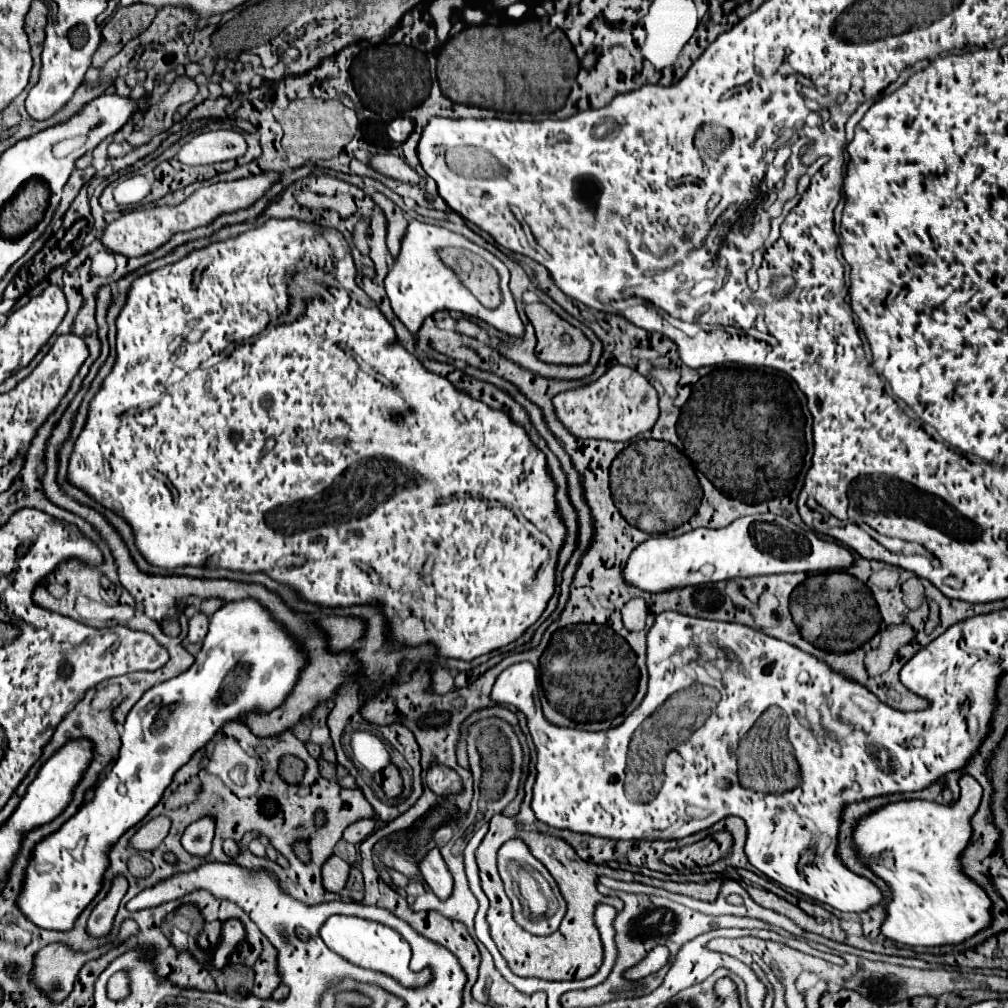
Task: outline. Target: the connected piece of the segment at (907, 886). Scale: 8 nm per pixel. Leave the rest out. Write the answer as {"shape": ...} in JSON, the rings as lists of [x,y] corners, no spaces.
{"shape":[[[963,773],[961,798],[955,804],[903,800],[861,818],[855,846],[867,866],[893,890],[881,932],[907,946],[961,944],[993,924],[993,902],[987,892],[963,872],[963,852],[971,844],[971,816],[981,802],[981,786]]]}

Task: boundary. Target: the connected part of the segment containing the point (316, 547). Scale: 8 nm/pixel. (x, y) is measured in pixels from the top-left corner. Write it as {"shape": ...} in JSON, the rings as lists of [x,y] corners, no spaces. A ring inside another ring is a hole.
{"shape":[[[273,218],[273,219],[270,219],[270,220],[268,220],[268,221],[267,221],[267,222],[266,222],[266,223],[265,223],[265,224],[263,224],[263,225],[262,225],[262,226],[259,226],[259,228],[253,228],[253,230],[249,230],[249,232],[243,232],[243,234],[239,234],[239,236],[235,236],[235,238],[227,238],[227,240],[221,240],[221,242],[213,242],[213,244],[209,244],[209,246],[207,246],[207,247],[205,247],[205,248],[201,248],[201,250],[193,250],[193,252],[189,252],[189,254],[187,254],[187,256],[185,256],[185,258],[181,258],[181,260],[179,260],[179,262],[175,262],[175,264],[169,264],[169,266],[165,266],[165,268],[157,268],[157,270],[153,270],[153,272],[149,272],[149,274],[143,274],[143,276],[139,276],[139,278],[135,278],[135,280],[133,280],[133,284],[131,284],[131,288],[129,288],[129,290],[127,290],[127,294],[125,294],[125,306],[123,306],[123,308],[121,308],[121,312],[119,312],[119,316],[117,316],[117,322],[115,322],[115,324],[117,324],[117,358],[115,358],[115,364],[113,364],[113,368],[111,368],[111,372],[109,372],[109,376],[107,376],[107,378],[105,378],[105,380],[103,380],[103,384],[101,384],[101,388],[99,388],[99,392],[97,392],[97,394],[95,394],[95,398],[93,398],[93,400],[91,400],[91,404],[89,404],[89,412],[87,412],[87,422],[85,422],[85,426],[83,426],[83,430],[81,430],[81,434],[79,434],[79,438],[77,438],[77,440],[75,440],[75,446],[73,446],[73,452],[71,452],[71,458],[69,458],[69,470],[67,470],[67,480],[69,480],[69,482],[71,482],[71,484],[75,484],[75,486],[77,486],[77,488],[81,488],[81,490],[83,490],[83,492],[85,492],[85,494],[87,494],[87,496],[89,496],[89,498],[93,498],[93,500],[95,500],[95,502],[99,502],[99,504],[101,504],[101,506],[105,506],[105,508],[109,508],[109,510],[113,510],[113,512],[115,512],[115,514],[117,514],[117,516],[121,516],[121,518],[123,518],[123,520],[127,520],[127,522],[129,522],[129,526],[131,526],[131,530],[133,530],[133,536],[135,536],[135,546],[137,546],[137,550],[139,550],[139,552],[141,552],[141,556],[143,556],[143,558],[145,558],[145,560],[147,560],[147,562],[149,562],[149,564],[151,564],[151,566],[159,566],[159,568],[165,568],[165,570],[175,570],[175,568],[181,568],[181,566],[203,566],[203,564],[209,564],[209,562],[211,562],[211,560],[221,560],[221,568],[227,568],[227,570],[239,570],[239,572],[245,572],[245,574],[253,574],[253,572],[263,572],[263,574],[267,574],[267,576],[269,576],[269,578],[271,578],[271,580],[275,580],[275,582],[279,582],[279,584],[285,584],[285,586],[289,586],[289,588],[291,588],[291,590],[293,590],[293,592],[295,592],[295,596],[297,596],[297,598],[301,598],[301,600],[305,600],[305,602],[309,602],[309,604],[315,604],[315,606],[321,606],[321,608],[349,608],[349,606],[363,606],[363,604],[379,604],[379,608],[381,608],[381,612],[383,612],[383,616],[385,616],[385,620],[387,620],[387,642],[389,642],[389,644],[395,644],[395,646],[421,646],[421,644],[433,644],[433,646],[435,646],[435,648],[437,648],[437,656],[441,656],[441,658],[455,658],[455,660],[465,660],[465,662],[471,662],[471,660],[475,660],[475,658],[479,658],[479,656],[483,656],[483,654],[489,654],[489,652],[493,652],[493,650],[497,650],[497,648],[503,648],[503,646],[507,646],[507,644],[511,644],[511,642],[515,642],[515,640],[517,640],[517,638],[521,638],[521,636],[523,636],[523,634],[525,634],[525,630],[527,630],[527,628],[529,628],[529,626],[533,626],[533,624],[535,624],[535,622],[537,622],[537,620],[539,620],[539,616],[541,616],[541,614],[543,614],[543,612],[545,612],[545,608],[547,608],[547,602],[549,602],[549,600],[551,600],[551,596],[553,596],[553,594],[555,594],[555,584],[557,584],[557,580],[555,580],[555,570],[557,570],[557,560],[559,560],[559,552],[561,552],[561,548],[563,548],[563,542],[565,542],[565,536],[567,536],[567,526],[565,526],[565,522],[563,522],[563,518],[561,518],[561,514],[559,514],[559,508],[557,508],[557,502],[555,502],[555,492],[557,492],[557,486],[555,486],[555,482],[553,482],[553,478],[551,478],[551,474],[549,474],[549,466],[547,466],[547,458],[545,458],[545,454],[543,454],[543,452],[541,452],[541,450],[539,450],[539,448],[537,448],[537,446],[535,446],[535,444],[533,444],[533,442],[531,442],[531,438],[529,438],[529,434],[527,434],[527,432],[525,432],[525,428],[523,428],[523,426],[521,426],[521,424],[517,424],[517,422],[515,422],[515,420],[513,420],[513,418],[511,418],[511,416],[509,416],[509,414],[507,414],[507,412],[503,412],[503,410],[493,410],[493,408],[489,408],[489,406],[487,406],[487,404],[485,404],[485,402],[481,402],[481,400],[475,400],[475,398],[471,398],[471,394],[469,394],[469,392],[465,392],[465,390],[459,390],[459,388],[455,388],[455,386],[453,386],[453,384],[451,384],[451,382],[449,382],[449,380],[447,380],[447,378],[443,378],[443,376],[437,376],[437,374],[433,374],[433,372],[429,372],[429,370],[427,370],[427,368],[425,368],[425,366],[423,366],[423,364],[421,364],[421,362],[419,362],[419,360],[417,360],[417,358],[415,358],[415,356],[413,356],[413,354],[409,354],[409,352],[407,352],[407,350],[405,350],[405,348],[403,348],[403,346],[401,346],[401,344],[399,344],[399,342],[397,342],[397,336],[395,336],[395,332],[393,332],[393,326],[391,326],[391,322],[387,322],[387,318],[385,318],[385,316],[383,316],[383,314],[381,314],[381,312],[379,312],[379,306],[377,306],[377,304],[375,304],[375,302],[373,302],[373,300],[371,300],[371,298],[369,298],[369,296],[367,296],[367,294],[365,294],[365,292],[363,292],[363,290],[361,290],[361,288],[359,288],[359,286],[357,286],[357,282],[355,282],[355,276],[357,276],[357,270],[355,270],[355,260],[353,260],[353,256],[351,256],[351,248],[349,248],[349,244],[347,244],[347,242],[345,242],[345,238],[343,238],[343,234],[341,234],[341,232],[339,232],[339,230],[331,230],[331,228],[323,228],[323,226],[319,226],[319,224],[315,224],[315,222],[299,222],[299,220],[295,220],[295,218],[285,218],[285,219],[284,219],[284,220],[280,220],[280,219],[275,219],[275,218]],[[197,264],[207,264],[207,265],[206,265],[206,266],[205,266],[205,268],[203,268],[203,270],[202,270],[202,271],[201,271],[201,273],[200,273],[200,276],[199,276],[199,268],[197,268],[197,272],[195,272],[195,278],[193,278],[193,276],[191,276],[191,272],[193,272],[193,268],[195,268],[195,266],[197,266]],[[306,265],[309,265],[309,266],[315,266],[315,268],[323,268],[323,270],[325,270],[325,271],[329,271],[329,272],[331,272],[331,274],[333,274],[333,276],[335,276],[335,280],[337,280],[337,282],[335,282],[335,284],[337,284],[337,288],[335,288],[335,292],[333,292],[333,294],[335,294],[335,298],[337,298],[337,300],[335,300],[335,302],[333,302],[333,304],[329,304],[329,302],[325,302],[325,300],[323,300],[323,298],[318,298],[318,297],[315,297],[315,298],[312,298],[312,299],[310,299],[310,300],[309,300],[309,301],[307,301],[307,303],[306,303],[306,305],[305,305],[305,313],[304,313],[304,314],[303,314],[303,315],[302,315],[302,316],[301,316],[301,318],[299,318],[299,320],[295,320],[295,322],[283,322],[283,324],[277,324],[277,326],[275,326],[275,328],[273,328],[273,330],[269,330],[269,332],[267,332],[267,334],[263,334],[263,330],[265,330],[265,328],[267,328],[267,326],[269,326],[269,324],[271,324],[271,322],[273,322],[273,320],[275,320],[275,318],[277,318],[277,316],[279,316],[279,314],[281,314],[281,312],[285,312],[285,310],[288,310],[288,302],[289,302],[289,291],[288,291],[288,289],[287,289],[287,288],[286,288],[286,285],[285,285],[285,278],[284,278],[284,273],[285,273],[285,274],[286,274],[286,272],[287,272],[287,271],[286,271],[286,269],[291,269],[291,271],[290,271],[290,272],[288,272],[288,274],[290,274],[290,275],[294,275],[294,267],[295,267],[295,275],[299,275],[299,273],[300,273],[300,272],[301,272],[301,270],[302,270],[302,269],[303,269],[303,268],[304,268],[304,267],[305,267],[305,266],[306,266]],[[177,278],[193,278],[193,282],[191,282],[191,286],[189,286],[189,290],[187,290],[187,306],[185,306],[185,304],[183,304],[183,308],[181,308],[181,314],[177,314]],[[213,354],[221,354],[221,356],[223,356],[223,360],[219,360],[219,362],[215,362],[215,364],[213,364],[213,362],[207,362],[207,360],[209,360],[209,358],[211,358],[211,356],[213,356]],[[231,432],[243,432],[243,436],[241,436],[241,440],[239,440],[239,442],[237,442],[237,444],[235,444],[235,442],[231,442],[231,440],[229,440],[229,434],[231,434]],[[269,436],[273,436],[273,438],[275,438],[275,440],[277,440],[277,444],[275,444],[275,448],[273,448],[273,450],[271,450],[271,452],[269,452],[269,454],[267,454],[267,456],[263,456],[263,458],[261,458],[261,448],[263,448],[263,444],[265,444],[265,438],[269,438]],[[353,446],[361,446],[361,452],[365,452],[365,450],[371,450],[371,456],[365,456],[365,454],[357,454],[357,450],[353,450]]]}

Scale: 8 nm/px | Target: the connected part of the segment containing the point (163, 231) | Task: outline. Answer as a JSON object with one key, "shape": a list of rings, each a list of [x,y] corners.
{"shape":[[[267,172],[267,174],[259,174],[259,176],[249,176],[245,180],[219,182],[219,184],[211,184],[211,186],[199,188],[183,204],[173,206],[173,208],[165,206],[165,208],[149,208],[149,210],[133,210],[133,212],[127,212],[119,220],[115,220],[113,224],[107,226],[107,230],[103,234],[103,246],[107,250],[117,252],[117,254],[123,254],[127,258],[143,256],[147,252],[153,252],[161,244],[165,244],[177,232],[187,232],[187,230],[205,226],[213,218],[217,218],[221,214],[237,212],[237,210],[243,210],[243,208],[251,206],[259,196],[265,194],[265,190],[273,182],[277,182],[277,178],[279,178],[279,174]]]}

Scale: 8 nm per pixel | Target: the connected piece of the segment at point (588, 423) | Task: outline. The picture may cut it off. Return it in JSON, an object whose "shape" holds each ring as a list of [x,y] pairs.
{"shape":[[[611,366],[599,380],[561,392],[553,398],[557,418],[577,438],[603,438],[613,442],[629,442],[631,438],[651,430],[659,418],[659,394],[649,380],[633,368]]]}

